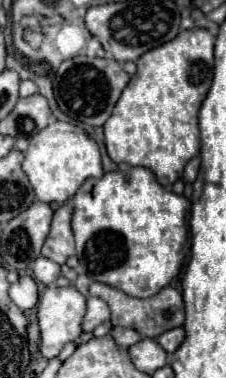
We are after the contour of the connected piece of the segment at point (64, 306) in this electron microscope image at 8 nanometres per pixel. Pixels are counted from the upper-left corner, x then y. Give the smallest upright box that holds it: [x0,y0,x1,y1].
[37,286,85,360]

